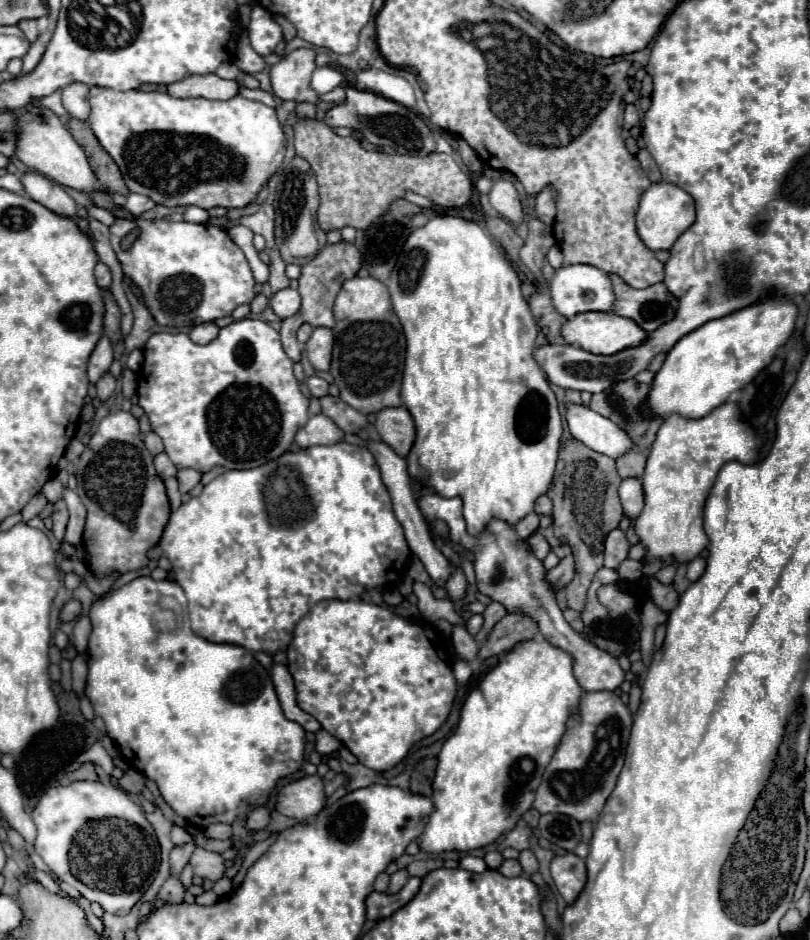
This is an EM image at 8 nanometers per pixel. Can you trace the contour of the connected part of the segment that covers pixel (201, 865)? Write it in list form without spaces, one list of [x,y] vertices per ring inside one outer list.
[[[196,848],[192,858],[190,858],[190,864],[194,868],[194,874],[200,876],[200,878],[210,878],[210,880],[218,880],[224,876],[224,858],[222,854],[218,852],[212,852],[212,850],[206,850],[206,848]]]

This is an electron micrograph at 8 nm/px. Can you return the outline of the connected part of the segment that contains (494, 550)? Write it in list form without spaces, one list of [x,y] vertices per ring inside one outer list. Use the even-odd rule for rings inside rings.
[[[412,482],[412,490],[416,494],[416,502],[418,502],[420,512],[424,514],[424,520],[428,524],[432,524],[436,520],[444,522],[448,526],[448,542],[458,544],[472,554],[478,592],[500,602],[510,614],[524,614],[524,616],[532,618],[538,624],[540,634],[550,644],[572,654],[576,660],[574,674],[586,692],[616,690],[624,682],[624,672],[622,672],[618,660],[614,656],[610,656],[608,652],[586,642],[564,620],[564,614],[556,602],[556,590],[554,590],[552,582],[548,582],[548,578],[546,578],[548,570],[544,568],[542,560],[538,560],[534,556],[530,544],[526,540],[518,538],[514,526],[510,526],[506,520],[492,518],[480,536],[472,536],[466,530],[466,520],[462,516],[462,500],[460,498],[442,498],[440,494],[434,492],[434,488],[420,484],[420,482]]]

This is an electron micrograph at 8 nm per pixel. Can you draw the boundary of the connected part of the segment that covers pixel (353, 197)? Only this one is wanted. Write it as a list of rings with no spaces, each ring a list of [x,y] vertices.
[[[318,120],[296,122],[294,146],[296,154],[308,160],[316,174],[320,188],[318,224],[326,232],[344,226],[366,230],[388,210],[390,202],[402,198],[406,190],[426,196],[444,208],[464,206],[472,194],[470,176],[466,176],[466,172],[462,172],[462,168],[452,158],[438,152],[428,156],[390,156],[384,152],[368,152],[356,140],[352,140],[352,136],[336,136],[324,122]]]

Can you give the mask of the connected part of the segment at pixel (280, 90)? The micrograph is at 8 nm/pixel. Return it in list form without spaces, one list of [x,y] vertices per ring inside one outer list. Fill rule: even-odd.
[[[298,48],[270,68],[272,90],[280,100],[298,102],[298,98],[310,98],[310,102],[314,102],[314,90],[310,88],[312,72],[294,72],[294,60],[314,60],[314,56],[314,50]]]

